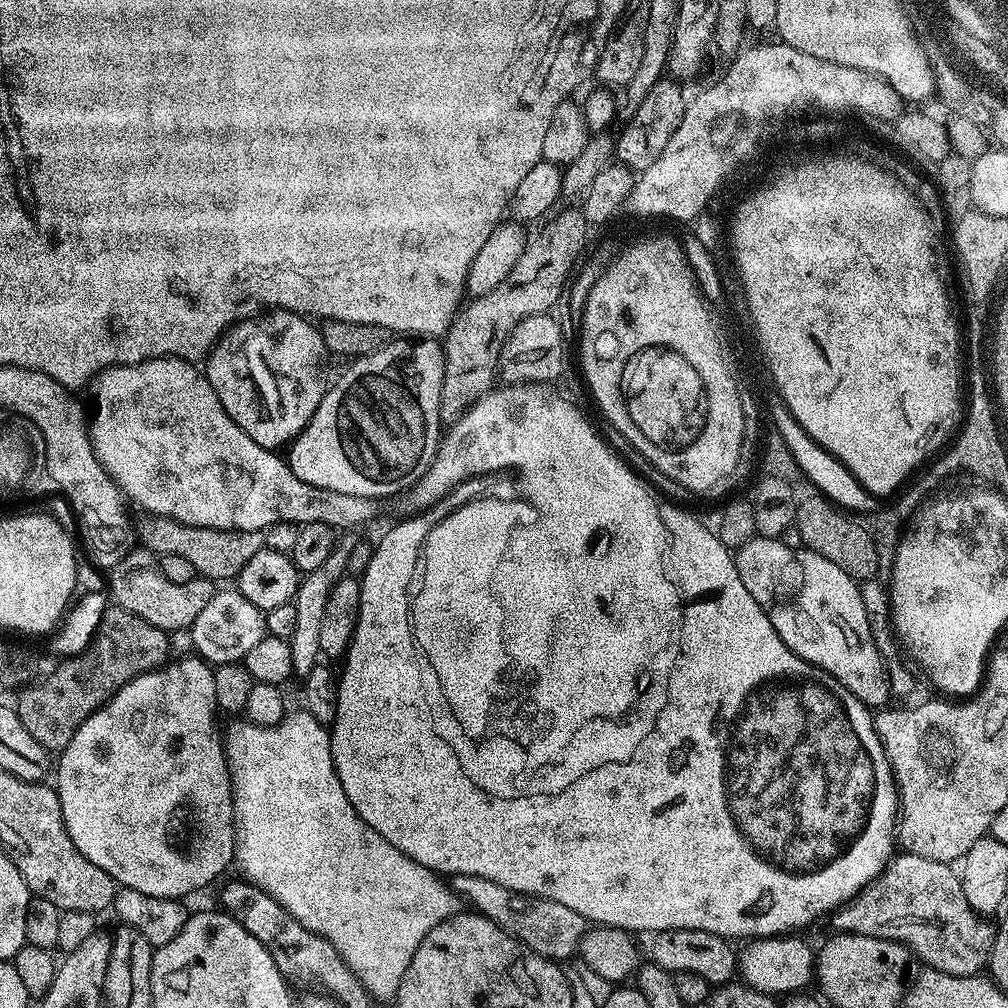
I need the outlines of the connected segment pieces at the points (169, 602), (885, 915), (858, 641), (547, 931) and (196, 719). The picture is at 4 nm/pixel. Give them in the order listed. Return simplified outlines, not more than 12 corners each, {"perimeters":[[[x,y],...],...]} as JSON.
{"perimeters":[[[133,547],[112,567],[115,607],[166,633],[190,629],[218,591],[170,582],[157,553]],[[893,855],[830,919],[975,976],[993,925],[959,871]],[[759,534],[742,586],[799,660],[880,710],[884,658],[860,584]],[[453,876],[457,897],[548,960],[575,957],[582,914],[490,878]],[[213,665],[136,676],[59,749],[80,853],[185,898],[233,863]]]}

